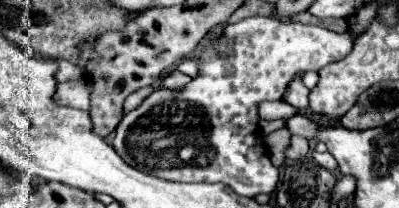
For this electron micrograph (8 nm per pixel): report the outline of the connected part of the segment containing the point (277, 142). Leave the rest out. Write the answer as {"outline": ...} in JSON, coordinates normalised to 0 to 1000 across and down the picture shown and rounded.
{"outline":[[[717,615],[687,625],[682,644],[667,654],[667,702],[677,740],[687,740],[687,769],[682,769],[687,798],[702,798],[712,779],[712,721],[722,712],[722,683],[727,683],[727,635]]]}

